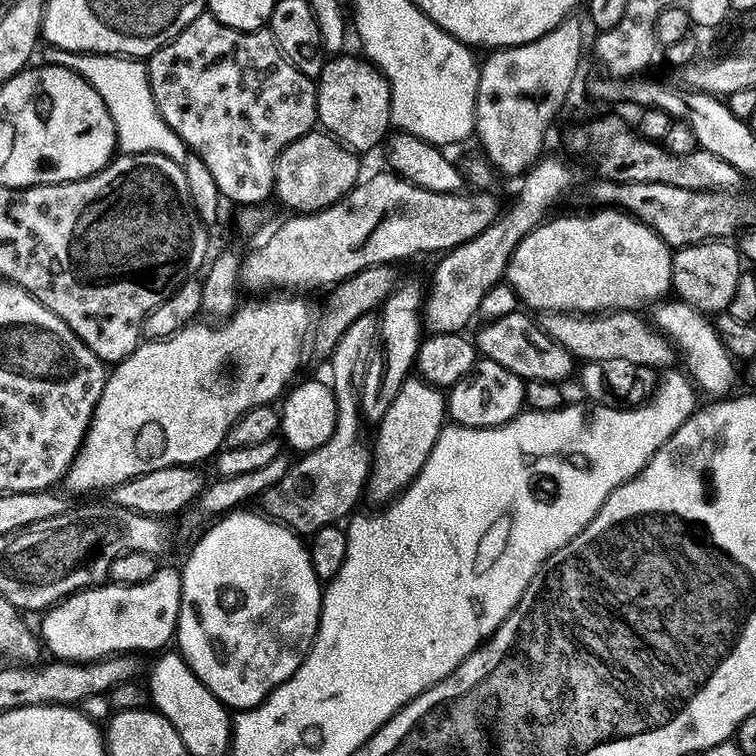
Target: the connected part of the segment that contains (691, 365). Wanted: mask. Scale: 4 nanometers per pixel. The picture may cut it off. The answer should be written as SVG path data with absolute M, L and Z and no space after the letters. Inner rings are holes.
M681 300L663 301L654 309L653 325L677 348L682 362L691 381L703 392L712 395L712 398L729 397L736 384L736 360L731 354L729 345L724 342L719 332L714 328L711 320L705 313L697 311Z

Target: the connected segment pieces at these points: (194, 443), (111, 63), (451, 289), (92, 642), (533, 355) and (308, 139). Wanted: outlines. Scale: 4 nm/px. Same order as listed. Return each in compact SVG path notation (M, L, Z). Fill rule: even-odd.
M260 298L257 300L260 300L257 302L257 304L248 304L245 306L240 306L236 309L236 312L233 313L231 319L229 319L227 322L221 323L219 326L213 326L211 323L203 322L204 324L200 324L201 322L193 323L191 326L184 328L181 330L181 332L177 333L176 336L172 336L166 340L154 340L151 342L144 342L141 343L140 348L137 352L134 354L130 354L130 358L126 358L122 363L115 365L111 369L108 381L106 382L106 386L104 387L104 393L102 394L102 398L98 402L98 406L96 407L96 413L94 414L94 418L92 419L92 425L90 426L90 430L88 431L88 436L84 440L84 445L80 447L80 453L78 454L78 458L74 463L72 464L72 469L68 471L67 477L66 477L66 485L68 484L67 491L69 493L72 492L100 492L105 488L105 490L111 490L120 484L125 484L126 482L130 482L134 478L142 478L146 474L154 474L154 470L166 470L167 468L178 468L181 466L200 466L203 465L203 460L211 461L213 457L217 455L225 447L225 440L227 438L227 435L230 434L231 428L239 422L240 419L244 415L247 414L247 412L250 412L254 410L256 407L266 407L268 405L275 405L277 402L293 387L294 381L297 379L295 378L296 375L300 372L300 363L304 360L304 339L306 341L309 339L310 336L310 324L308 328L308 308L306 305L303 304L303 299L300 298L288 298L292 300L264 300L268 298Z
M49 44L39 45L35 59L41 67L70 69L94 86L99 96L106 102L111 117L114 118L117 145L125 155L158 153L179 165L183 165L188 159L190 150L170 130L157 108L157 103L154 102L148 68L143 61L131 57L64 51Z
M541 159L540 163L523 177L524 185L520 188L520 193L516 196L516 201L512 204L512 209L505 211L497 220L496 224L491 225L480 237L474 238L472 241L466 242L464 245L457 246L456 249L450 251L443 257L444 260L436 268L436 273L432 276L432 285L427 285L426 299L423 301L423 323L426 325L427 331L435 335L454 335L463 333L464 327L480 316L480 307L482 306L482 298L486 298L486 294L490 294L490 290L494 290L496 285L501 283L507 277L508 263L512 261L514 250L518 250L518 246L532 233L533 228L540 227L549 219L552 207L563 198L564 192L568 192L572 188L572 168L568 164L563 164L560 160Z
M161 567L150 582L138 586L105 583L99 588L76 592L43 613L42 640L57 661L70 664L93 664L109 657L156 652L171 645L182 606L182 575L172 568Z
M517 310L506 318L498 318L485 323L484 329L474 336L474 343L479 355L486 360L498 362L498 366L506 366L510 374L522 378L525 382L550 382L563 385L564 380L573 379L577 371L577 361L550 334L540 329L539 323L527 311ZM573 371L573 372L572 372Z
M313 130L290 145L276 163L275 199L280 199L292 214L321 212L333 207L361 183L360 160L357 153L327 132Z

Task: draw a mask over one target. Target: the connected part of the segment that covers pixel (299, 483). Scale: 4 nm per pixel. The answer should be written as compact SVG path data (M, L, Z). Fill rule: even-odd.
M371 314L358 318L343 334L330 357L333 376L330 387L336 394L338 406L332 440L318 450L301 455L297 459L300 461L296 460L291 465L284 480L262 498L264 514L285 528L292 529L301 538L310 538L318 530L347 521L357 511L355 508L360 500L362 504L365 499L368 475L372 472L372 448L364 445L366 421L361 415L360 396L367 368L377 352L379 330L380 316Z

